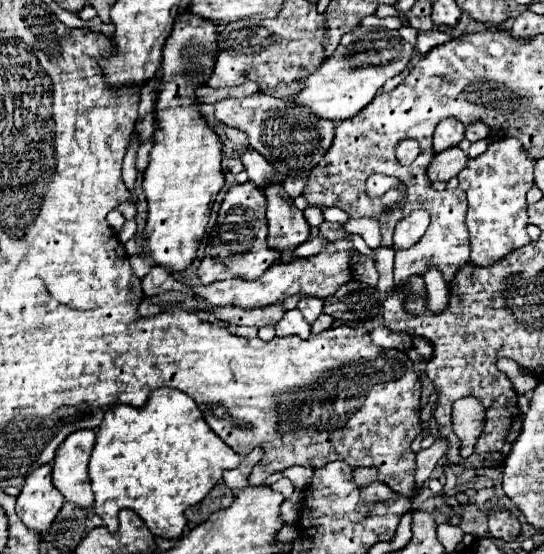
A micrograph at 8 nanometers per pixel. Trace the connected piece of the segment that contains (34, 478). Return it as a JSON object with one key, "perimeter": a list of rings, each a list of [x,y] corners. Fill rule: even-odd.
{"perimeter":[[[44,464],[26,476],[18,496],[16,514],[28,528],[42,534],[50,528],[62,504],[64,496],[52,484],[52,464]]]}

